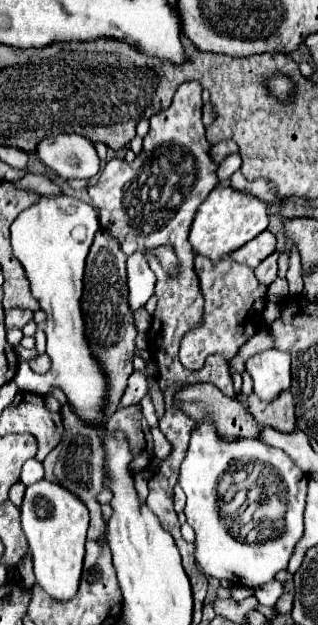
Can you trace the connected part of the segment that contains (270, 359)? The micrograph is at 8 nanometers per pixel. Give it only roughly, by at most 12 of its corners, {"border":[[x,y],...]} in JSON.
{"border":[[266,349],[246,361],[254,393],[272,403],[290,387],[290,353]]}

